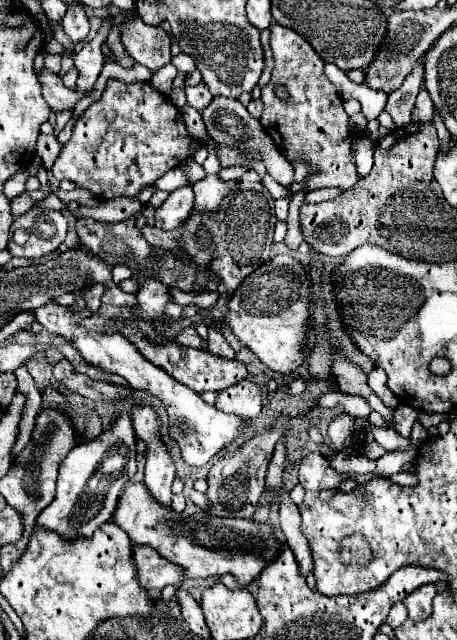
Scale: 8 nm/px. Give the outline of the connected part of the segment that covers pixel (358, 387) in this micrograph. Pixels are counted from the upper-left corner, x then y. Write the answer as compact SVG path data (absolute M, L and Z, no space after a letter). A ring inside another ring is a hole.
M337 345L336 352L333 354L333 373L339 382L339 388L342 392L351 395L360 395L363 399L367 399L367 403L371 405L373 411L381 413L383 417L391 417L393 409L385 407L383 401L371 391L367 384L367 376L360 367L353 362L344 358L340 352L341 347Z

